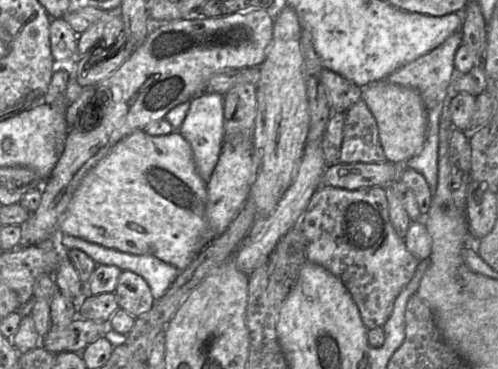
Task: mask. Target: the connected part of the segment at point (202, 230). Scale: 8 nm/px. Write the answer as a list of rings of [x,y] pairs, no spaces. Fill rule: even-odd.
[[[138,130],[119,141],[110,152],[101,159],[83,178],[59,223],[59,235],[71,235],[91,243],[133,255],[151,255],[183,271],[214,240],[211,238],[206,219],[207,183],[199,176],[188,142],[178,130],[167,135],[151,136],[144,130]]]

